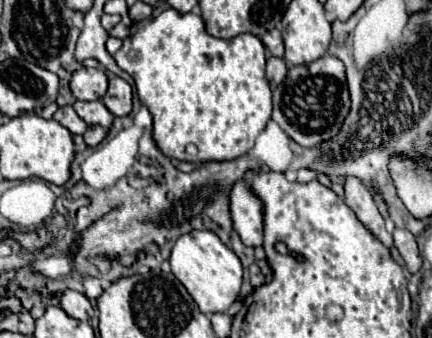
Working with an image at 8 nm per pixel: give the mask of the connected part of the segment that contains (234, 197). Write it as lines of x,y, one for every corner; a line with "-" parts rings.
245,180
237,182
231,190
231,218
245,246
257,248
263,244
263,202

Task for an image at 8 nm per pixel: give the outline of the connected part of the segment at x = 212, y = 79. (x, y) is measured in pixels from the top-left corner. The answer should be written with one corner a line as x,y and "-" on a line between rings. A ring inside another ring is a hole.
167,8
155,18
135,22
131,26
131,36
123,40
123,46
113,54
113,58
119,68
135,80
137,96
153,116
153,140
167,158
193,164
233,160
253,148
255,138
271,120
271,88
265,78
265,46
253,34
239,34
231,40
221,40
207,34
201,16
193,12
179,14
175,8
-
187,144
197,146
195,156
185,154

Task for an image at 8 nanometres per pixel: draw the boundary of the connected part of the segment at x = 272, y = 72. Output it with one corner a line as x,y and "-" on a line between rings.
269,56
267,58
267,78
271,78
275,84
283,82
283,78
287,76
287,64
283,58
277,56

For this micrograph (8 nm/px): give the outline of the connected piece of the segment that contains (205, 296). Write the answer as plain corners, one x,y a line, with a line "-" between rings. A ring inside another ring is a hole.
193,230
189,234
179,236
179,240
173,244
169,262
171,272
187,288
187,292
203,314
227,312
227,308
237,300
243,266
237,254
229,246
225,246
211,230

